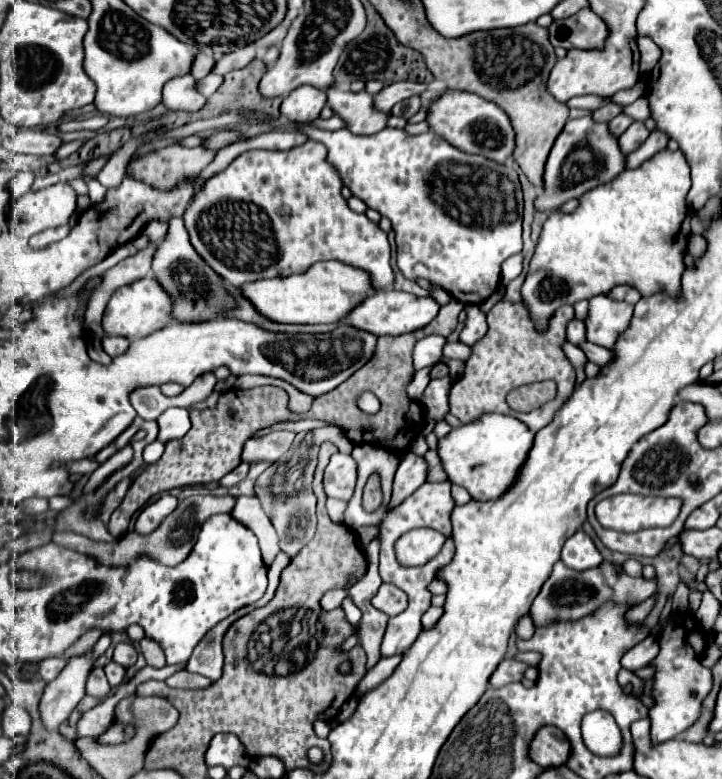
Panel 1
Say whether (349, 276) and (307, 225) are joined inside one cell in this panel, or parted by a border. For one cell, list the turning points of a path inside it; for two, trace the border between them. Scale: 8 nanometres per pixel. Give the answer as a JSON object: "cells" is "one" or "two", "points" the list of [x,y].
{"cells":"two","points":[[252,283],[273,279],[274,277],[287,277],[305,273],[312,265],[320,261],[338,260],[369,271],[375,291]]}

